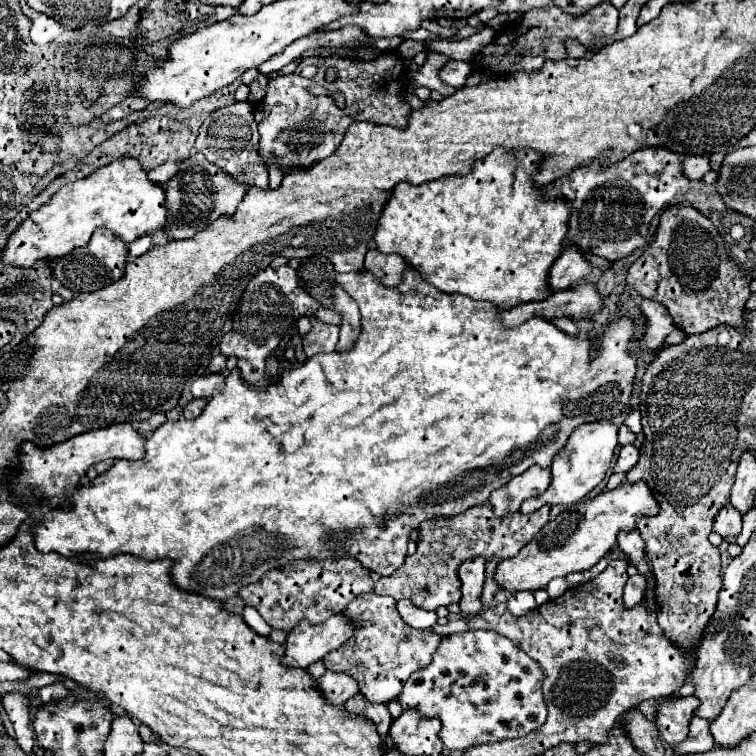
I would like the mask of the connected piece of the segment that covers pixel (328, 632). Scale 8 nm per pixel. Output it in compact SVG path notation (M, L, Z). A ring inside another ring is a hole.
M337 613L337 617L329 617L321 625L309 625L309 621L301 621L285 641L285 657L283 663L291 667L309 667L311 663L323 659L329 651L337 649L349 639L353 633L353 625L349 625L349 617Z

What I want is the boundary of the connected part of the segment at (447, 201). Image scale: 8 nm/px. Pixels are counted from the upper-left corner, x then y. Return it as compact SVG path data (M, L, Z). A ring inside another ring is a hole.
M497 147L489 157L477 161L469 175L449 175L423 185L399 183L379 219L373 237L377 249L401 255L425 281L443 293L461 293L471 299L503 305L503 309L549 297L553 293L549 289L549 269L561 255L573 207L563 197L547 199L545 187L535 185L533 177L541 169L541 157L533 149L507 151Z

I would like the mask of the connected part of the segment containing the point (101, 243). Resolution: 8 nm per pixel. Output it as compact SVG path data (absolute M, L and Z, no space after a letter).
M97 229L91 237L91 241L85 247L79 247L71 251L65 257L59 257L53 267L53 277L61 281L67 289L73 293L85 293L85 291L97 291L105 285L111 285L119 277L123 277L127 263L127 245L119 241L111 231Z

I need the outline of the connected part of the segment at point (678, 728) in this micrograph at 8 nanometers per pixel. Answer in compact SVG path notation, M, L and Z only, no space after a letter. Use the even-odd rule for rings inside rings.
M661 697L657 701L655 725L659 735L673 747L689 733L689 721L697 709L695 697Z

